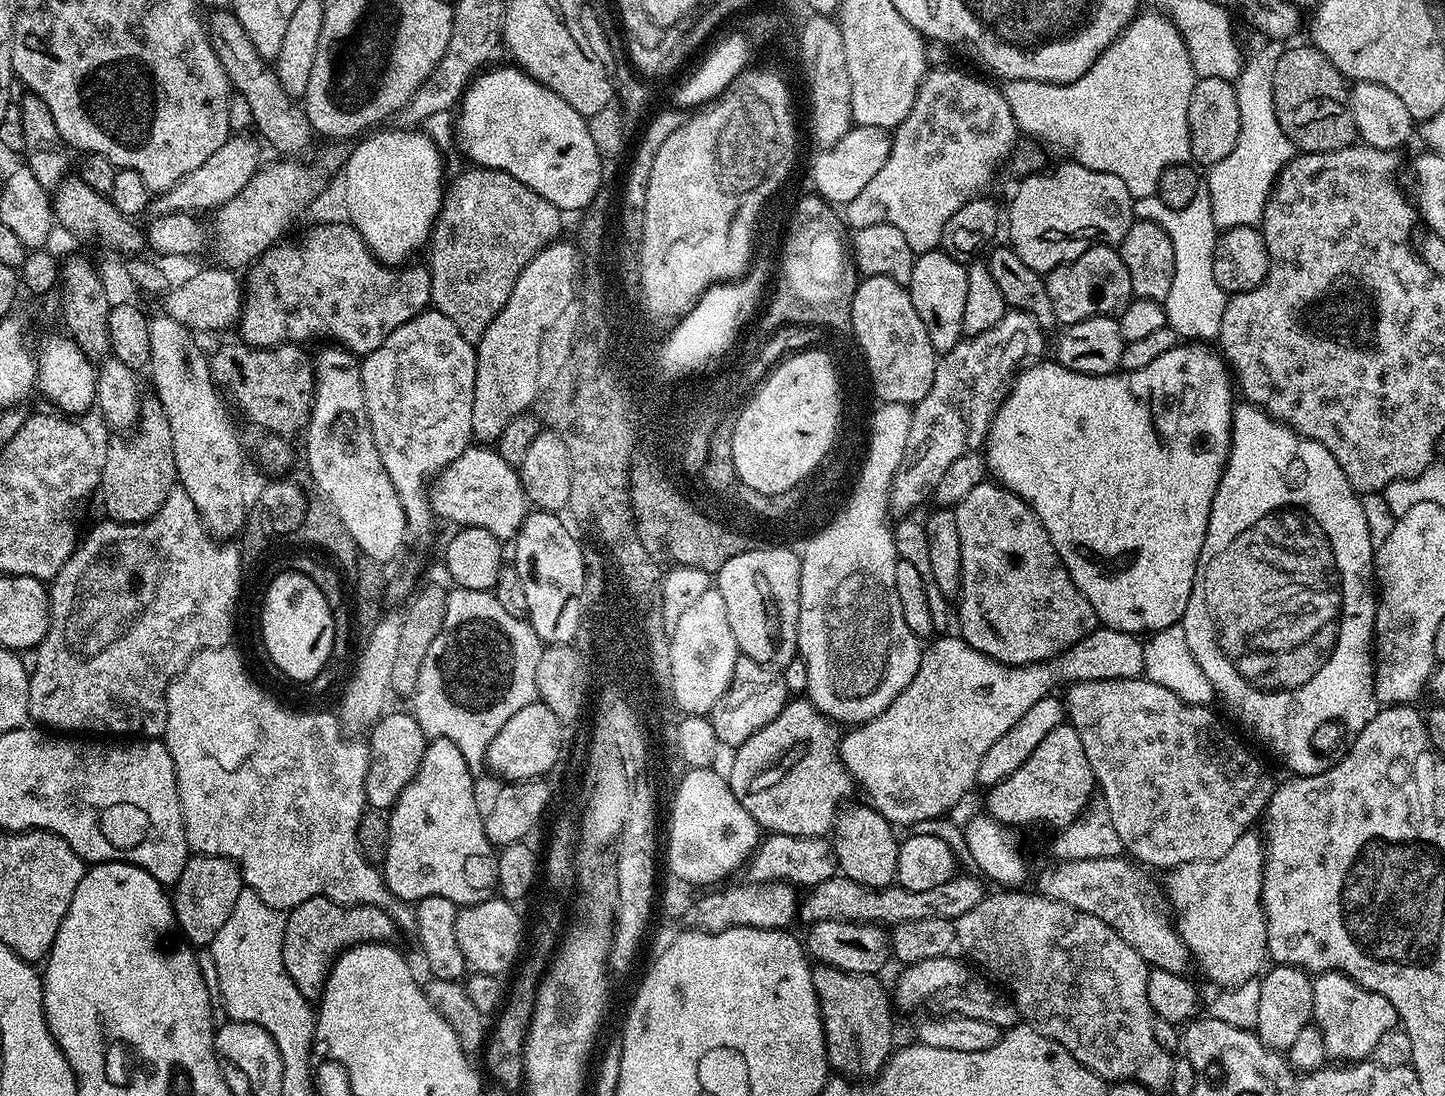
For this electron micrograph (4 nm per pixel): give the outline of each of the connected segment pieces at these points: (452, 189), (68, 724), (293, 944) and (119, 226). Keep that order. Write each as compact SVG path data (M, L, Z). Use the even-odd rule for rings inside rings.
M468 166L468 169L461 176L453 178L452 185L449 183L445 187L444 199L440 202L440 213L436 216L436 223L432 225L430 237L432 253L429 254L428 260L426 259L426 264L432 274L432 304L434 308L450 318L451 322L456 323L458 330L468 341L479 342L484 331L488 329L488 323L502 310L502 306L506 306L506 298L510 298L510 294L514 290L514 282L518 282L518 274L522 274L525 266L547 244L553 243L559 237L556 235L560 232L560 216L562 216L561 209L554 207L550 202L546 202L546 198L542 198L542 194L534 194L534 190L530 190L522 182L518 182L518 178L514 178L502 170Z
M174 487L170 490L170 494L166 498L164 505L158 510L158 514L154 514L148 519L145 524L120 524L117 520L109 520L107 518L101 519L101 524L96 524L88 532L88 537L81 539L76 547L72 549L72 556L62 566L62 570L58 570L58 574L50 581L50 595L48 601L50 602L50 626L46 630L46 634L42 638L42 642L36 645L37 658L34 670L28 677L28 714L29 717L37 725L43 726L48 730L55 730L60 734L92 734L88 732L113 732L113 737L116 738L160 738L163 737L166 730L166 694L168 687L173 680L180 675L180 671L192 661L192 657L198 655L202 650L207 648L227 648L232 636L232 627L236 624L236 599L240 596L240 563L242 563L242 556L237 552L228 548L223 551L221 548L213 548L210 538L208 537L208 529L204 526L204 520L200 517L200 512L194 506L194 502L190 498L190 494L186 494L186 490L182 487Z
M315 896L287 913L282 938L282 962L286 966L286 974L294 978L294 986L298 986L308 1001L316 1002L324 991L332 963L345 948L353 948L356 944L388 942L397 932L392 915L383 908L369 904L335 904L325 896Z
M66 178L52 196L52 214L57 225L76 236L93 236L104 248L117 248L126 258L141 255L147 249L147 235L135 219L123 216L105 193L90 190L78 178Z

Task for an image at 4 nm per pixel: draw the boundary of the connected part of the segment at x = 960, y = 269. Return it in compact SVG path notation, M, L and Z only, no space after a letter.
M943 250L919 253L912 261L912 277L906 285L914 310L930 334L930 342L937 354L950 351L965 335L967 267L955 255Z

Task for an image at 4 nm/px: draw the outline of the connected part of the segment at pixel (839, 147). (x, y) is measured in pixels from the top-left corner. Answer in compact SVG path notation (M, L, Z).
M853 126L836 144L825 147L812 160L812 184L817 193L832 206L843 206L882 170L892 149L891 135L883 128Z

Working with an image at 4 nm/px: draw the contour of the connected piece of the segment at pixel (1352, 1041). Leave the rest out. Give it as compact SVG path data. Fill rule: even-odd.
M1322 972L1312 983L1314 990L1314 1006L1312 1018L1324 1034L1327 1055L1336 1062L1355 1062L1367 1060L1375 1053L1382 1042L1382 1034L1393 1031L1397 1027L1398 1017L1394 1006L1382 994L1371 992L1351 980L1343 972Z

